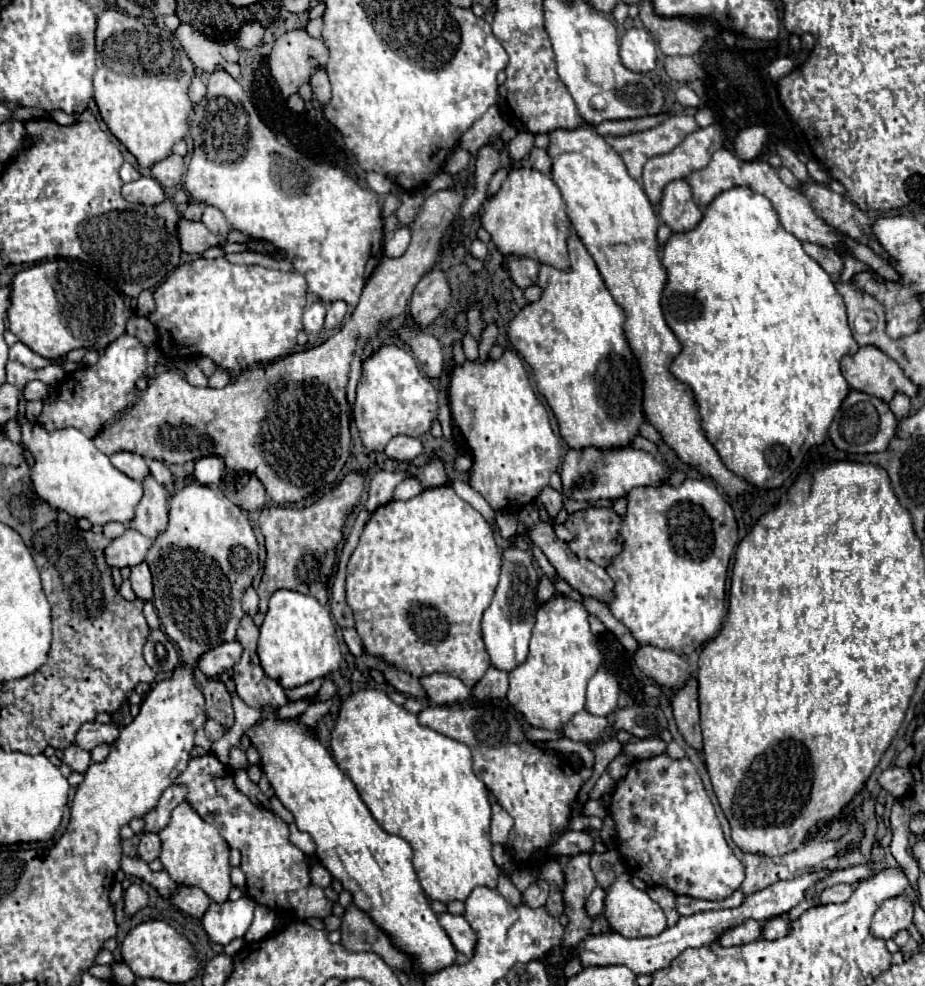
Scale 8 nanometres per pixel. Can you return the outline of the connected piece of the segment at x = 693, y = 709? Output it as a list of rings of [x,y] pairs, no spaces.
[[[690,678],[686,686],[672,698],[674,720],[678,732],[684,736],[686,744],[696,752],[702,752],[702,732],[700,732],[700,714],[698,714],[698,682]]]

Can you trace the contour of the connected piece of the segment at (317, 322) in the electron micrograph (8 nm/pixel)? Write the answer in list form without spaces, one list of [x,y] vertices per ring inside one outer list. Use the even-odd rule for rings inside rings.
[[[314,302],[312,306],[308,306],[304,310],[304,316],[302,316],[302,326],[304,326],[304,332],[306,334],[316,334],[322,330],[324,326],[324,314],[326,314],[326,304],[324,302]]]

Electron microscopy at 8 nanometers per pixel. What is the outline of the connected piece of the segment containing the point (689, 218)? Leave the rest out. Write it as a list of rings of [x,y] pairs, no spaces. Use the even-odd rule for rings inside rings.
[[[674,180],[664,188],[658,218],[674,232],[692,230],[702,220],[702,210],[692,200],[692,188],[686,180]]]

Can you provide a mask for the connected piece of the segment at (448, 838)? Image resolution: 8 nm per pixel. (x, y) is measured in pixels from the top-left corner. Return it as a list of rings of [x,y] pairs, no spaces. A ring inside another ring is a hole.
[[[362,690],[340,704],[332,730],[332,754],[338,768],[356,786],[374,820],[388,834],[396,834],[412,846],[412,864],[430,900],[444,904],[452,900],[464,902],[476,886],[496,888],[500,872],[492,860],[488,792],[484,782],[472,772],[472,754],[466,744],[418,724],[416,714],[396,706],[384,692]]]

